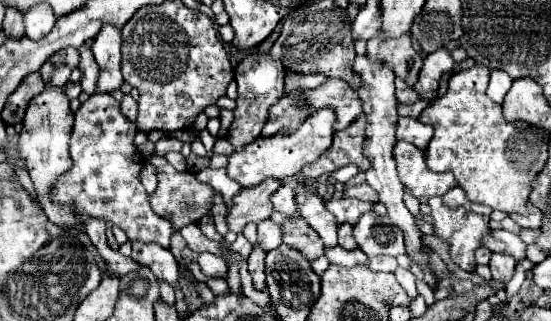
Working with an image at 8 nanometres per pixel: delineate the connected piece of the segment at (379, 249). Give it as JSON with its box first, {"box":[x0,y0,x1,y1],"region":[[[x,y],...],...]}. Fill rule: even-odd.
{"box":[354,213,406,257],"region":[[[366,213],[354,225],[354,239],[358,247],[368,255],[392,255],[398,257],[406,253],[402,231],[390,221],[390,217],[380,217],[376,213]]]}

